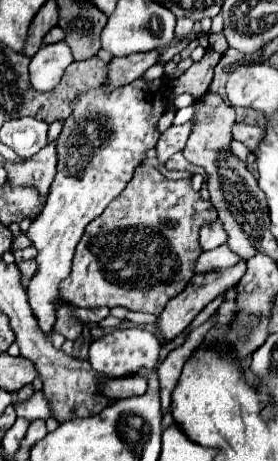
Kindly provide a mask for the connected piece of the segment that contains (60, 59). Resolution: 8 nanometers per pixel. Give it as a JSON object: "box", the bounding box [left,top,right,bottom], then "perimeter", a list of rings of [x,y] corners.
{"box":[29,41,73,91],"perimeter":[[[65,41],[41,47],[31,57],[31,65],[29,65],[31,85],[37,91],[51,91],[61,81],[65,69],[71,63],[73,63],[73,55]]]}

